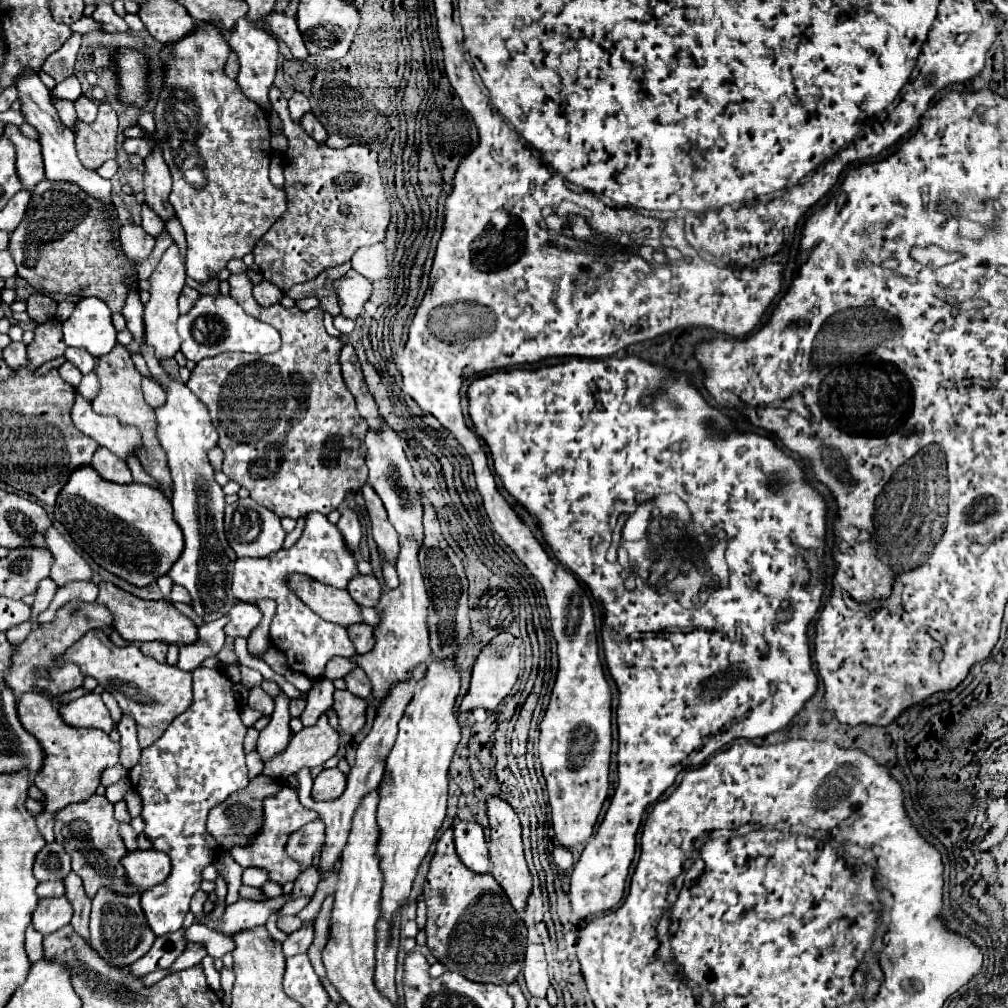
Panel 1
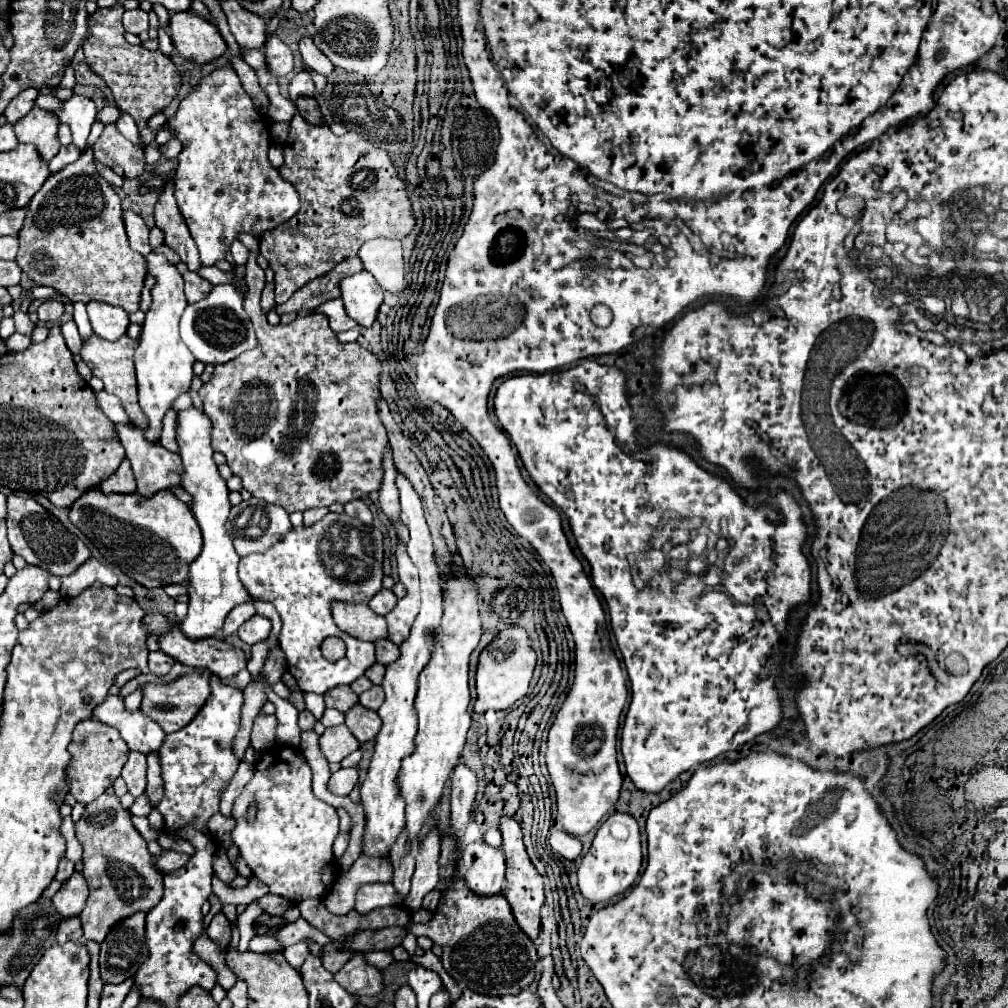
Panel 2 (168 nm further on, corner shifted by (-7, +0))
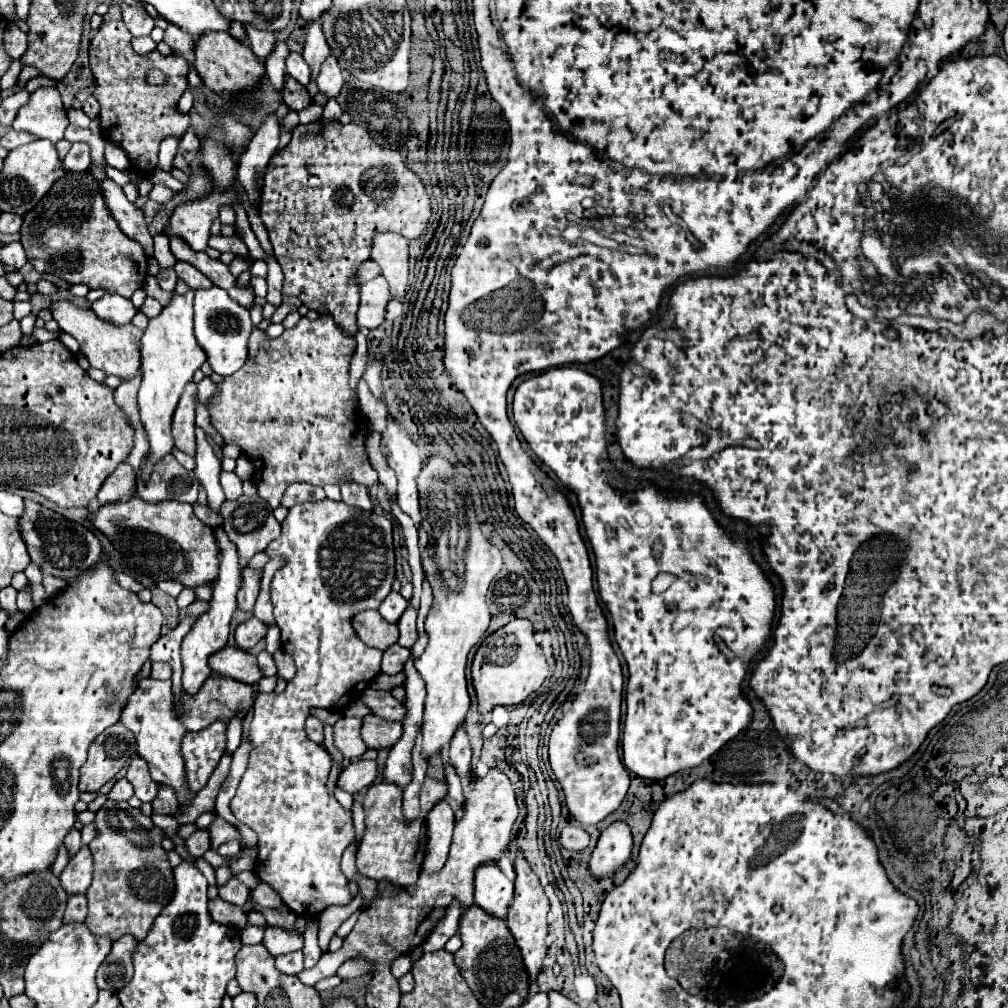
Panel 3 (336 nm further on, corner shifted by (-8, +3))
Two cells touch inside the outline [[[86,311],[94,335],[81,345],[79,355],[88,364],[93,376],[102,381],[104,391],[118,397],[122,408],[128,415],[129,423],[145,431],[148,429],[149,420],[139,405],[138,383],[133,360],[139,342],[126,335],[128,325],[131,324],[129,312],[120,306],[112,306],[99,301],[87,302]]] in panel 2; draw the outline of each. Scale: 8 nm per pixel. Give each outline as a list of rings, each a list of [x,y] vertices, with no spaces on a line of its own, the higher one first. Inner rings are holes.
[[[99,301],[86,303],[86,311],[95,336],[103,340],[116,342],[126,335],[128,325],[131,324],[129,312],[120,306],[112,306]]]
[[[92,335],[87,342],[81,345],[79,355],[88,364],[87,366],[92,371],[93,376],[102,381],[104,391],[109,395],[118,397],[122,408],[128,415],[129,423],[145,431],[148,429],[149,420],[139,405],[138,383],[133,360],[138,343],[138,340],[127,335],[122,336],[122,339],[116,342],[109,342],[109,340],[103,340],[99,336]]]

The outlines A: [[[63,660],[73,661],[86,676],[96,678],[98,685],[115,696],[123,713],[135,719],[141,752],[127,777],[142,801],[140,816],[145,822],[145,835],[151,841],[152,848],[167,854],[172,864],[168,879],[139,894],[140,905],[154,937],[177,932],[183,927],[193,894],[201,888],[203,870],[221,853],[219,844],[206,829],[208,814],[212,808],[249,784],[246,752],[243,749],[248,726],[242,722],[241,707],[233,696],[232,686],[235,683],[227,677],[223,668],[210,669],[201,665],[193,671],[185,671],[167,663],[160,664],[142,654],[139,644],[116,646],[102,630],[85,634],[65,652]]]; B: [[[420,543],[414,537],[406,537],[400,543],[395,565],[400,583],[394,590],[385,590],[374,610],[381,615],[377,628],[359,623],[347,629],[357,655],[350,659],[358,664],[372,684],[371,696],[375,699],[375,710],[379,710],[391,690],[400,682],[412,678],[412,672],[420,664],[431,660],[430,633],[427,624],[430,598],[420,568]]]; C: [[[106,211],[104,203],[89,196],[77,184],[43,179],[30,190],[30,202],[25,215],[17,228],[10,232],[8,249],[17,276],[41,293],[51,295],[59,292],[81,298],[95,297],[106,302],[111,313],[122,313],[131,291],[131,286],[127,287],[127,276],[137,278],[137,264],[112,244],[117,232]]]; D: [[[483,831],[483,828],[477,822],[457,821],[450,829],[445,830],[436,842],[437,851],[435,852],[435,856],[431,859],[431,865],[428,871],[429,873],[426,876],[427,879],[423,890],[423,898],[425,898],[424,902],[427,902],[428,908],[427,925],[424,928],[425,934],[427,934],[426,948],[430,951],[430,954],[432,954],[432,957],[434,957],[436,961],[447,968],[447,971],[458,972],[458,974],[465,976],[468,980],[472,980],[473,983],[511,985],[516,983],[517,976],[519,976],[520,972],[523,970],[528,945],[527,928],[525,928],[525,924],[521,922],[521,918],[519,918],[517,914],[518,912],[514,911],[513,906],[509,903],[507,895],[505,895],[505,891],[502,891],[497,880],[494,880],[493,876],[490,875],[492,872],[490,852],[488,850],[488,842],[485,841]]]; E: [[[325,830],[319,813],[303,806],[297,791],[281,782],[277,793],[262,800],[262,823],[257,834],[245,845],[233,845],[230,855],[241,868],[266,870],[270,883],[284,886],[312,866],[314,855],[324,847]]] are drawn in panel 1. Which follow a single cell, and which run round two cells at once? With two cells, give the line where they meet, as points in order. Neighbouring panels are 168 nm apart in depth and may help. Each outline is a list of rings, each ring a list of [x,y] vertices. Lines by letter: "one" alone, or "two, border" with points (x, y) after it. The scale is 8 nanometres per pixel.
A: two, border (192, 671), (191, 702), (156, 739), (141, 749)
B: two, border (374, 628), (375, 643), (372, 650), (364, 654), (357, 654)
C: one
D: two, border (451, 828), (457, 858), (475, 874), (489, 875)
E: two, border (320, 819), (308, 823), (288, 839), (286, 850), (301, 865), (302, 870)

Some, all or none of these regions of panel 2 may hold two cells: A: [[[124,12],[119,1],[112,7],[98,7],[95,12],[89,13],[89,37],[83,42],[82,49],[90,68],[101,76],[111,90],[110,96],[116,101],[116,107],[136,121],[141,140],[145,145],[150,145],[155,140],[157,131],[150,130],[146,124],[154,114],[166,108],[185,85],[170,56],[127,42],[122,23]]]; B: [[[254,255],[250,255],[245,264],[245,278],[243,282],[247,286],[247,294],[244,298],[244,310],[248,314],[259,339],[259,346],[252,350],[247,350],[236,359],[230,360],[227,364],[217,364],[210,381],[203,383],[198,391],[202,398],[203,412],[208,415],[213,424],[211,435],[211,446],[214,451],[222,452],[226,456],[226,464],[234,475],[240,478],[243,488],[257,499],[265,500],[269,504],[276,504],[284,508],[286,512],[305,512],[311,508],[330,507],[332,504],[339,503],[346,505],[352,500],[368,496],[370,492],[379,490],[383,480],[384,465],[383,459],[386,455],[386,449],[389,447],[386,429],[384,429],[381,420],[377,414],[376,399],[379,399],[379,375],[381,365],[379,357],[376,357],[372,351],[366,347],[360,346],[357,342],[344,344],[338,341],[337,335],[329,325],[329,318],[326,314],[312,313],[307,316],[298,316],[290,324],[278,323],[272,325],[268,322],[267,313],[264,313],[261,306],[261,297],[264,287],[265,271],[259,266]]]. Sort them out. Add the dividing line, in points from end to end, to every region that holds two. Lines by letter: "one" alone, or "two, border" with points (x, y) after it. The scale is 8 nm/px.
A: one
B: one

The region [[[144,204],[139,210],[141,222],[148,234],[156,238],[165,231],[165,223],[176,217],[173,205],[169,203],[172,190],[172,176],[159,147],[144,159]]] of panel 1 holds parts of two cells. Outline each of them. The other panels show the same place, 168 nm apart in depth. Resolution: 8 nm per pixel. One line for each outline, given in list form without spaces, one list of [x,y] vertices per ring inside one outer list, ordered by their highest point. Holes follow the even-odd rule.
[[[155,147],[152,155],[144,159],[144,203],[161,218],[163,223],[168,223],[176,217],[173,205],[169,203],[172,190],[172,176],[159,147]]]
[[[147,204],[142,205],[142,209],[139,210],[141,222],[139,225],[143,227],[148,234],[156,238],[165,231],[165,223],[147,206]]]

